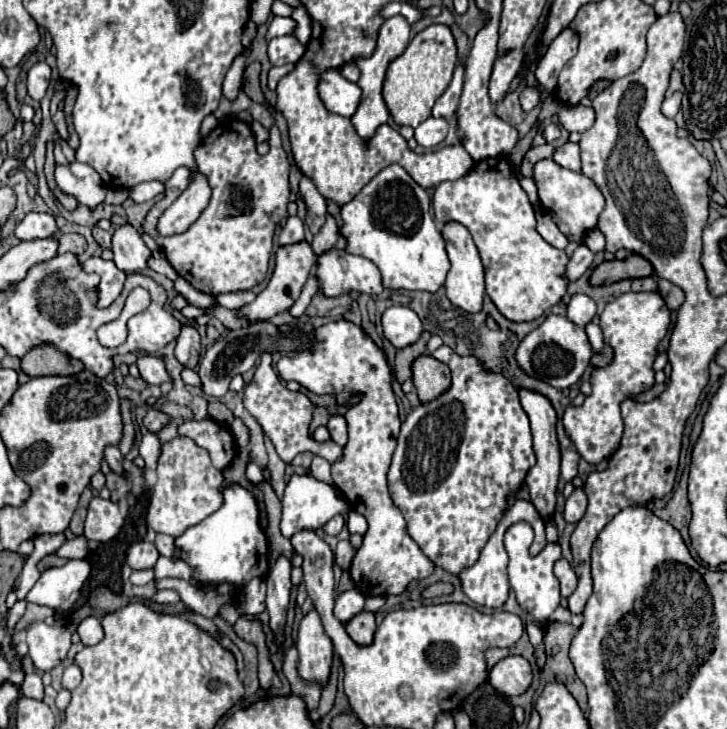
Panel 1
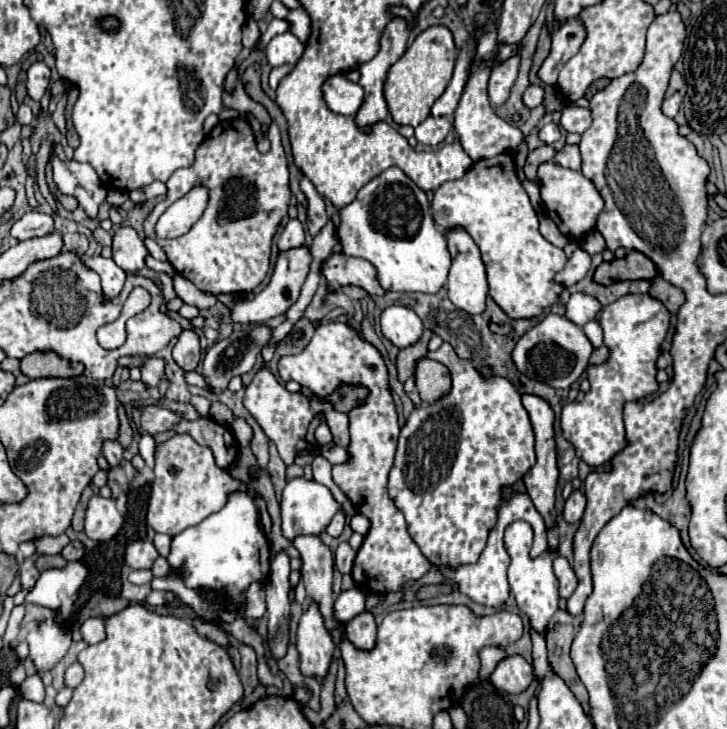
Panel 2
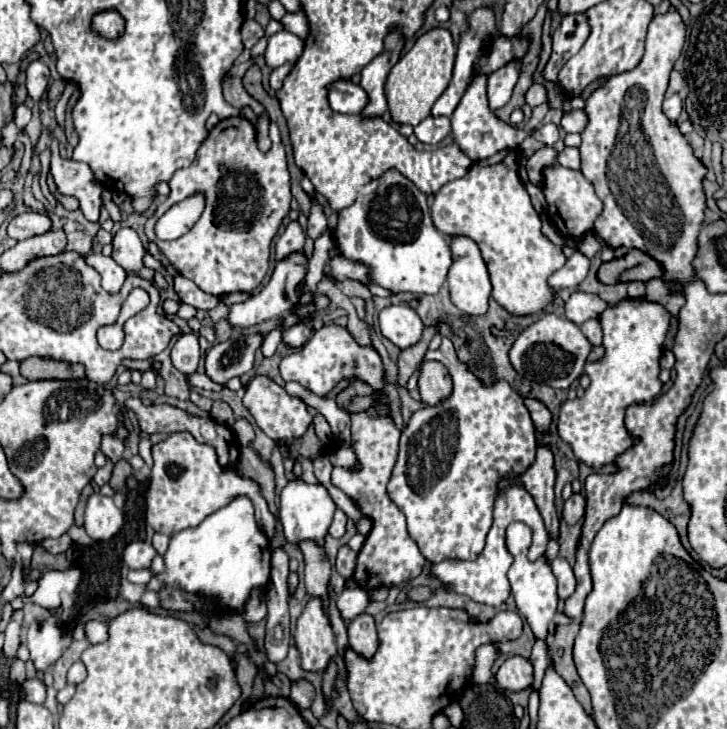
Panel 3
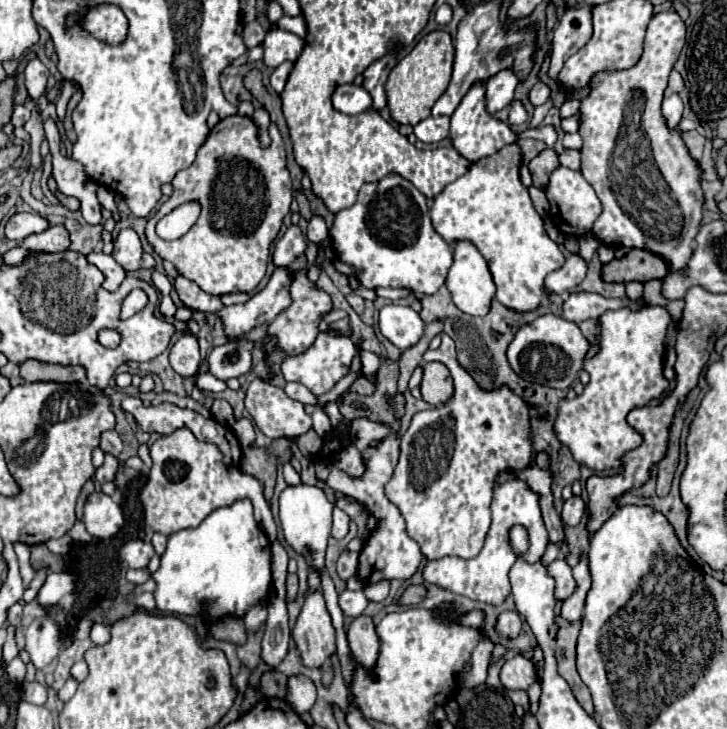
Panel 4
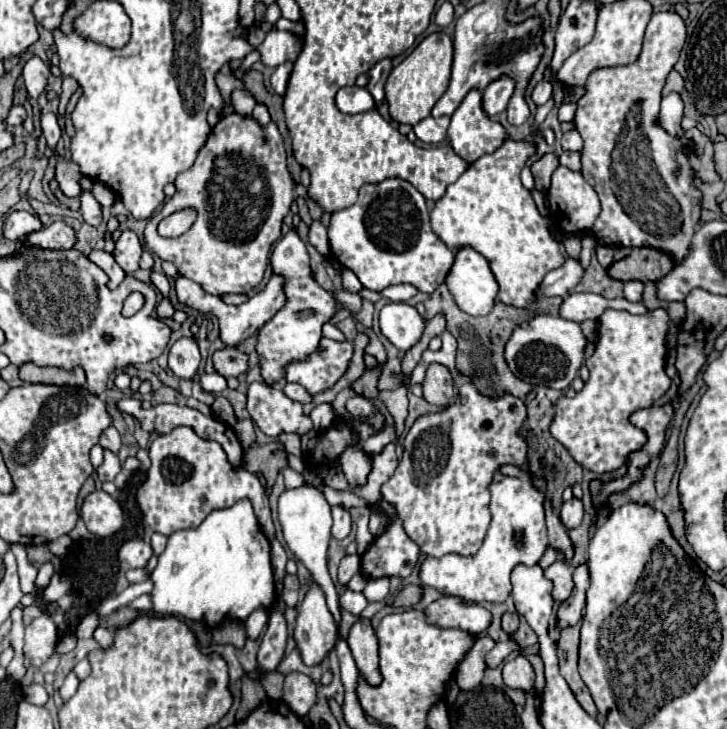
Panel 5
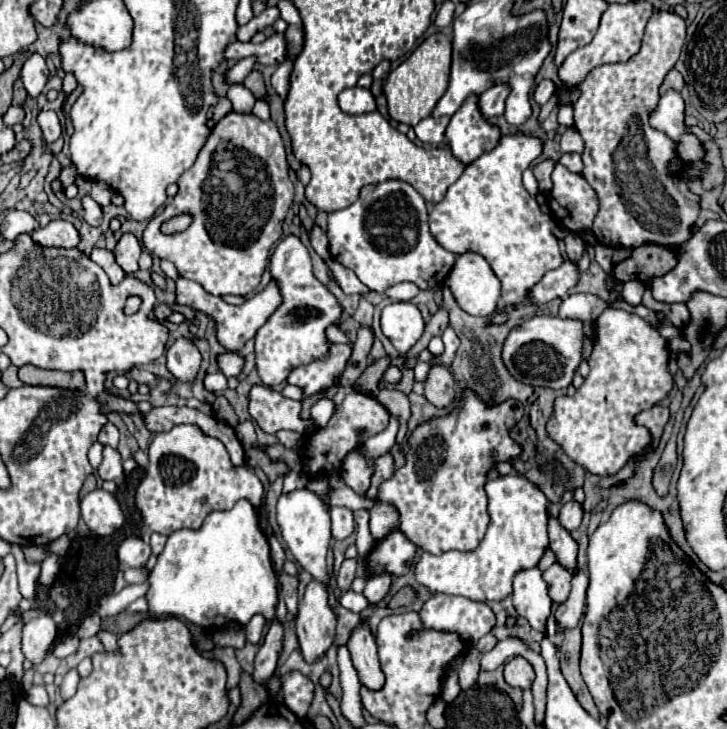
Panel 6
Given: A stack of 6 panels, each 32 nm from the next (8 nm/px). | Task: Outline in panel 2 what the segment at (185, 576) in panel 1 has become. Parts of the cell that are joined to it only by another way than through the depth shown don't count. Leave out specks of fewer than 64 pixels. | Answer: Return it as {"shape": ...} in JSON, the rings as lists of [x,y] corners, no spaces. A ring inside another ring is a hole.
{"shape":[[[158,556],[152,566],[152,574],[156,578],[164,578],[164,576],[168,576],[168,572],[172,572],[172,568],[168,568],[168,560],[164,556]]]}

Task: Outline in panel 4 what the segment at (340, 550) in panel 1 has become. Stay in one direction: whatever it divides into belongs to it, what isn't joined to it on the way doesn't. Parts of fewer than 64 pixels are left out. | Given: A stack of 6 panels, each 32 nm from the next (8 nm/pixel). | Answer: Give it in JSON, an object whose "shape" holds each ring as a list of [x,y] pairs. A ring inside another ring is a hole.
{"shape":[[[344,550],[344,552],[340,554],[340,558],[338,558],[336,566],[338,566],[338,576],[340,576],[342,580],[352,578],[352,576],[356,574],[356,566],[358,566],[358,554],[356,554],[356,552],[348,552],[348,550]]]}

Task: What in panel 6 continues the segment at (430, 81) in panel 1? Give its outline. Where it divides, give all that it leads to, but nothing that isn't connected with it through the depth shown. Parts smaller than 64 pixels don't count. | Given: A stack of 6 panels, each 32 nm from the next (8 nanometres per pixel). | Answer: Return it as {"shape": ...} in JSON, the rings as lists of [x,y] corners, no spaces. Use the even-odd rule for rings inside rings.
{"shape":[[[438,32],[428,36],[398,68],[394,68],[386,80],[386,100],[390,118],[396,122],[404,122],[408,126],[416,126],[422,118],[430,116],[436,102],[448,88],[450,78],[450,62],[452,62],[452,40]]]}

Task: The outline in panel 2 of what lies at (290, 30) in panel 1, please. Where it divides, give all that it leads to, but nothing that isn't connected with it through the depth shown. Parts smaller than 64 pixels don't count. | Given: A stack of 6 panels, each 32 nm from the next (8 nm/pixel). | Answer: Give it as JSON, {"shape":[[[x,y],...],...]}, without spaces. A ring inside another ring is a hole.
{"shape":[[[274,18],[274,20],[268,24],[268,30],[266,30],[264,36],[262,36],[262,44],[268,44],[270,38],[274,38],[274,36],[278,36],[278,34],[284,34],[284,32],[288,32],[288,30],[290,30],[290,22],[288,22],[288,20],[284,20],[284,18]]]}

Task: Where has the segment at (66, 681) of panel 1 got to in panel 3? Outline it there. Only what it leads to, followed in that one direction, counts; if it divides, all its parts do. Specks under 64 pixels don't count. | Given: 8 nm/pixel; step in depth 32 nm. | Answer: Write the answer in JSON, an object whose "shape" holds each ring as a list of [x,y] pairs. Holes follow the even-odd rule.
{"shape":[[[74,662],[68,670],[68,684],[80,684],[86,678],[86,668],[82,662]]]}

